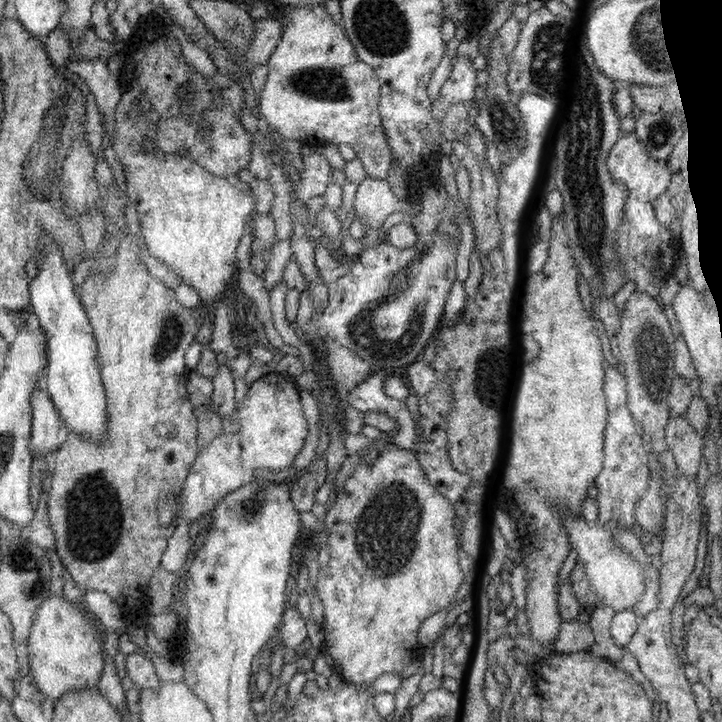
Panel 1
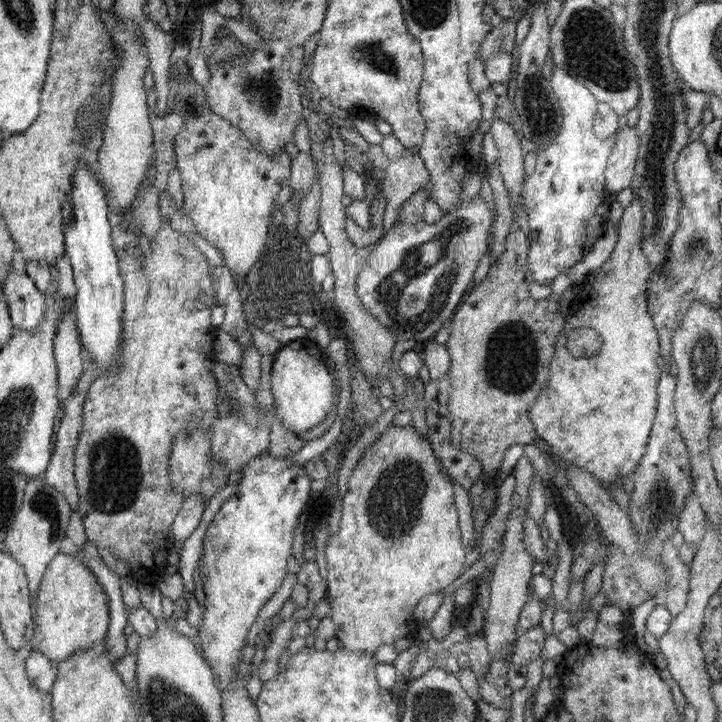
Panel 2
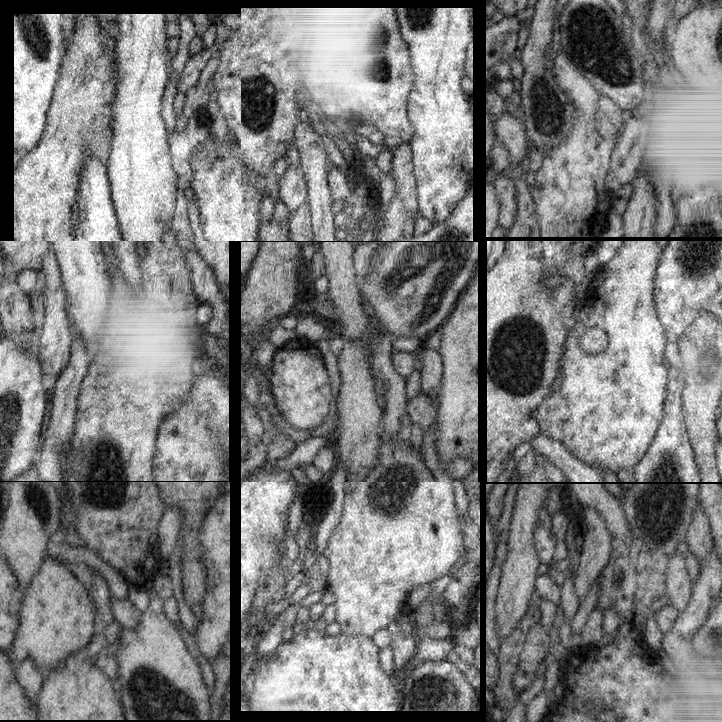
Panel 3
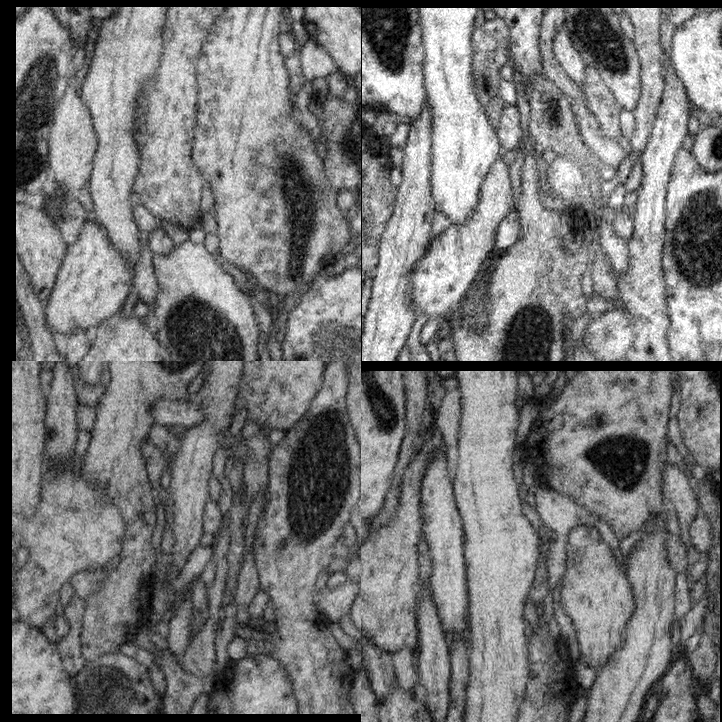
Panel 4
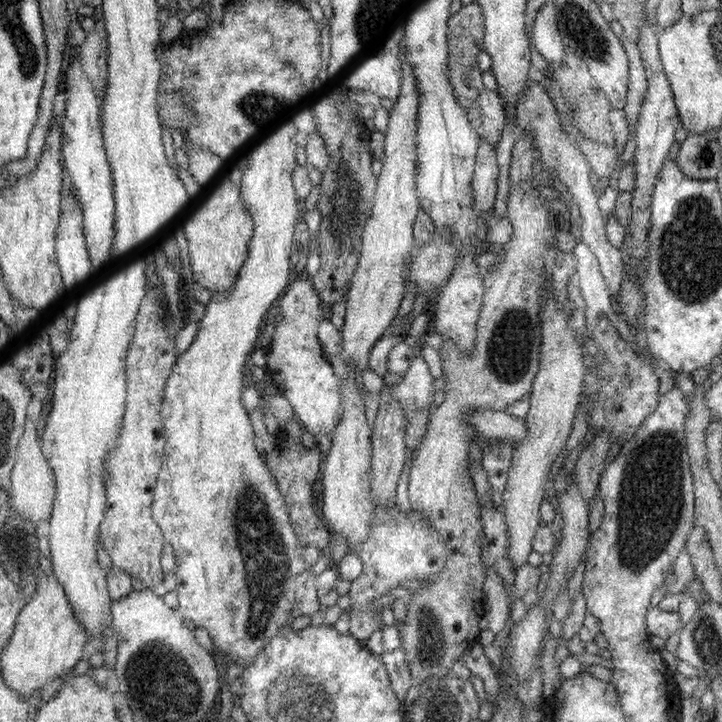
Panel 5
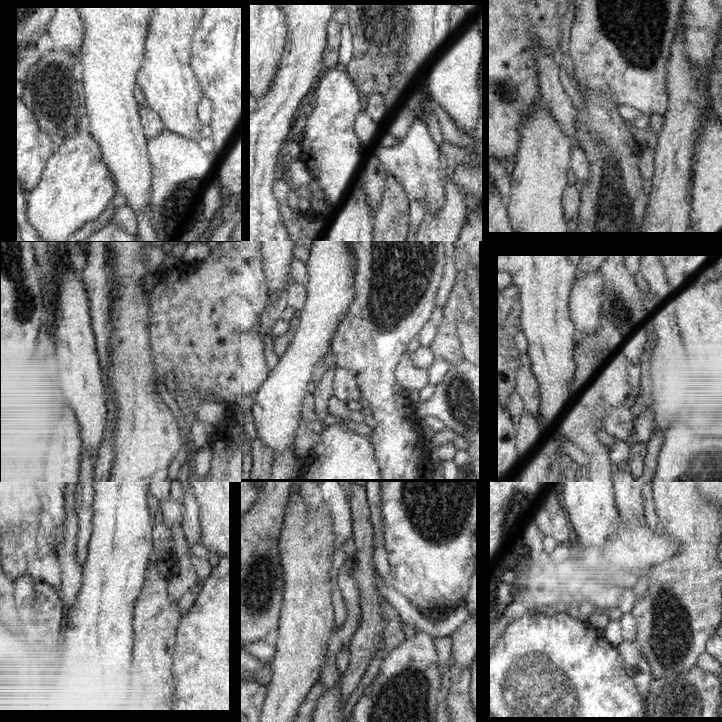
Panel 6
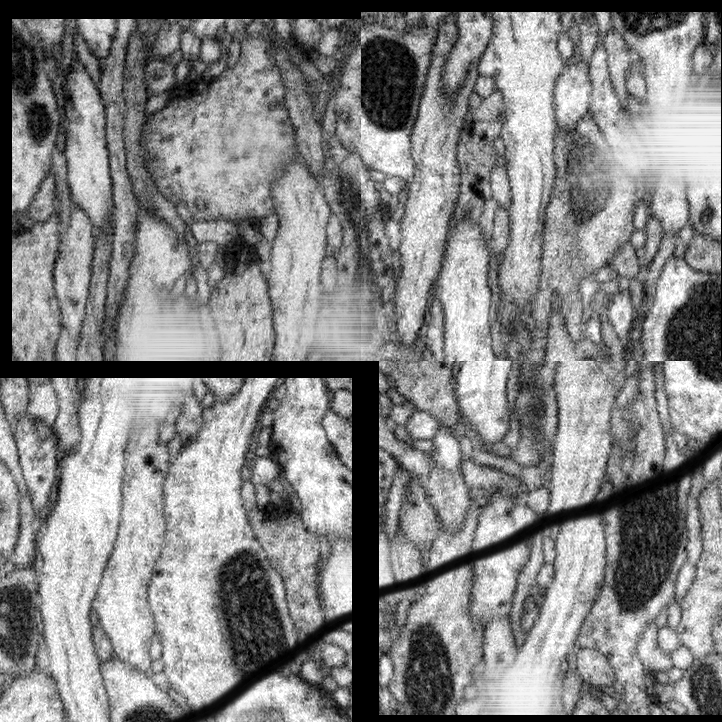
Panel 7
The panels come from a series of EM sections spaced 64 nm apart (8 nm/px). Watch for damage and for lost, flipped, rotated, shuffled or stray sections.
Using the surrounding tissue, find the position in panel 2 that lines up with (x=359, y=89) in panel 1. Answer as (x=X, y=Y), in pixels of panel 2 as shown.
(x=403, y=62)

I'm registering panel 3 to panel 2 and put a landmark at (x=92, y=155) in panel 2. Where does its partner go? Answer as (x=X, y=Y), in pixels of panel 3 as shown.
(x=105, y=168)

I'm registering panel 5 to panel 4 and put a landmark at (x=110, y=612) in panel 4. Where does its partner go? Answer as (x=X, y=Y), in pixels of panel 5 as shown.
(x=439, y=630)

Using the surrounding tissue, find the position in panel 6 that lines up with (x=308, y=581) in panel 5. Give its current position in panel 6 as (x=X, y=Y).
(x=546, y=570)

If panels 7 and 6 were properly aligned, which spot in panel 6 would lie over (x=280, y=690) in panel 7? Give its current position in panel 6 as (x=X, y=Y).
(x=549, y=631)

